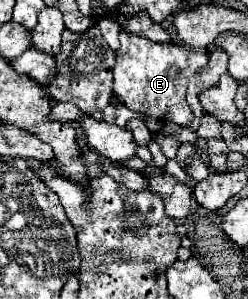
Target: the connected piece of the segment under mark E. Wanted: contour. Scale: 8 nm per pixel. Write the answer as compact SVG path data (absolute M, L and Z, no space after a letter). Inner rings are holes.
M125 29L119 33L119 41L121 47L117 51L117 63L113 67L113 95L131 111L143 113L157 121L173 121L181 127L187 127L193 119L191 107L185 101L187 81L207 65L209 53L193 51L175 43L155 43Z

